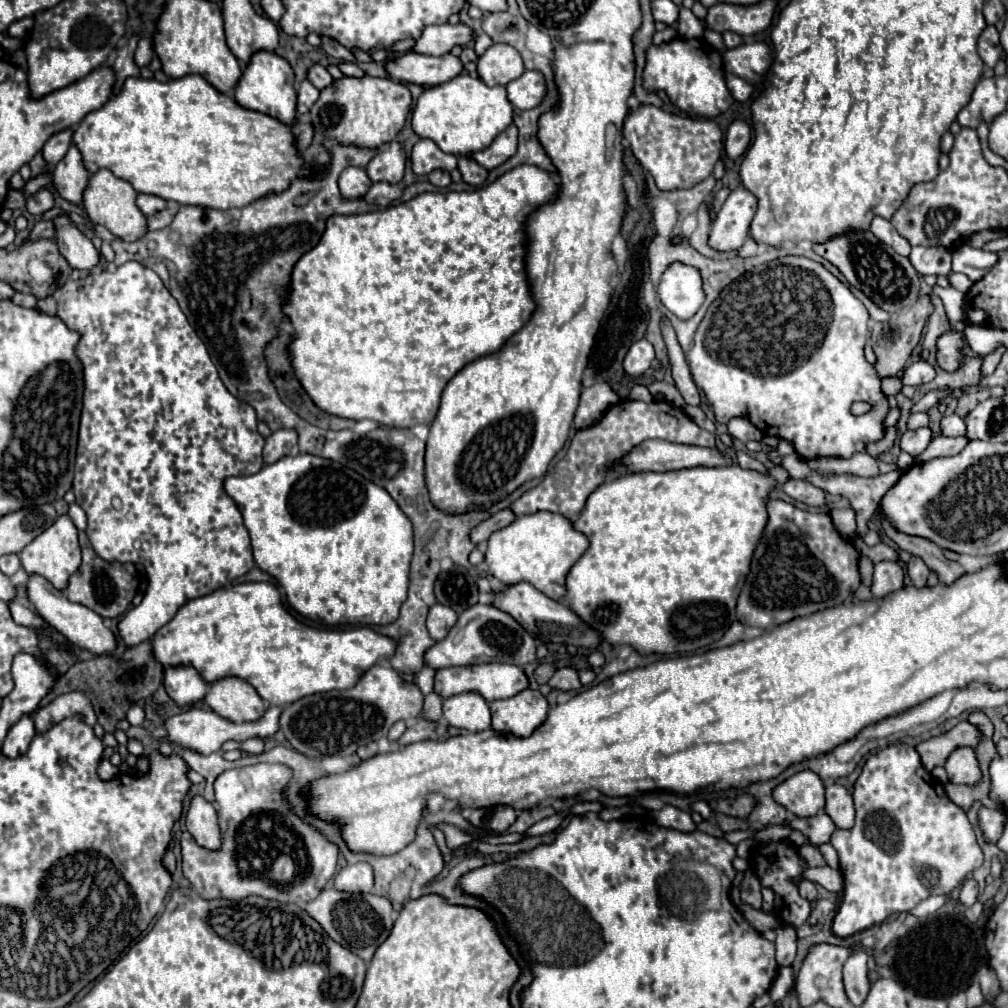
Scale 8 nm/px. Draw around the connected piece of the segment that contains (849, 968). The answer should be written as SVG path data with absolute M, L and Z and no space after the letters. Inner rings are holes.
M854 952L844 964L844 986L854 1006L860 1006L866 1000L870 990L866 960L868 960L866 952Z

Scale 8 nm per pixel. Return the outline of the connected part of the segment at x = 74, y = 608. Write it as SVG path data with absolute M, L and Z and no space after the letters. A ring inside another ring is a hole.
M30 576L30 580L28 580L28 598L36 606L36 612L50 626L54 626L58 632L62 632L72 644L76 644L76 646L80 646L80 648L96 654L96 656L114 654L114 650L118 646L118 640L116 640L114 632L104 626L102 618L96 612L92 612L90 608L86 608L86 606L70 602L62 592L52 588L52 584L48 584L48 580L44 580L42 576Z

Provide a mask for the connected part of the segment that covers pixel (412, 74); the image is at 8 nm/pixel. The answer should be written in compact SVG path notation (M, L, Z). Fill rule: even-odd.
M408 52L388 62L388 72L394 80L400 82L436 86L458 76L462 72L462 62L454 54L426 56L426 54Z

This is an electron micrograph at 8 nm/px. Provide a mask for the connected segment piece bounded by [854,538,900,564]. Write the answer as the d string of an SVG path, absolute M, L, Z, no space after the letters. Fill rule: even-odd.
M854 538L854 544L856 544L856 548L860 550L860 554L862 556L868 556L874 564L878 564L878 562L882 562L882 560L892 560L892 562L896 562L896 560L900 560L898 558L898 552L892 548L892 546L888 546L888 544L884 544L884 542L880 542L880 544L876 544L876 546L866 546L864 542L862 542L862 538Z

